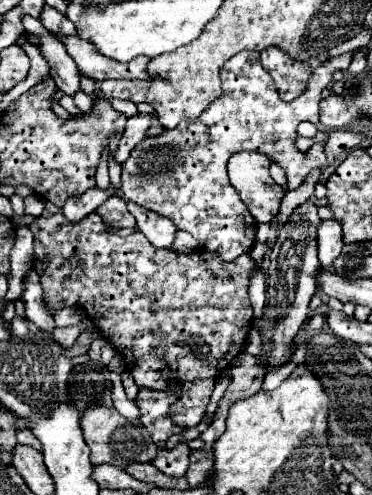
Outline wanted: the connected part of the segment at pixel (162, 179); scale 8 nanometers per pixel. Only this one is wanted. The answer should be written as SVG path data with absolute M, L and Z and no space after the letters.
M356 50L334 56L318 66L308 82L308 90L294 102L280 100L274 80L262 68L260 52L240 52L232 56L220 68L220 98L216 98L196 120L180 122L178 128L164 130L156 138L144 138L144 142L140 142L122 164L122 182L118 188L108 186L108 190L100 190L94 186L82 196L68 198L62 206L64 216L70 222L78 222L110 196L118 196L126 202L136 202L138 206L168 216L178 230L190 232L198 242L204 242L208 252L218 254L226 262L250 252L256 240L257 222L228 180L228 158L240 150L258 150L270 156L286 170L288 190L296 190L314 168L324 170L328 166L324 146L316 144L308 154L300 152L294 144L296 126L304 120L318 124L320 92L332 82L336 70L348 70L354 54Z

